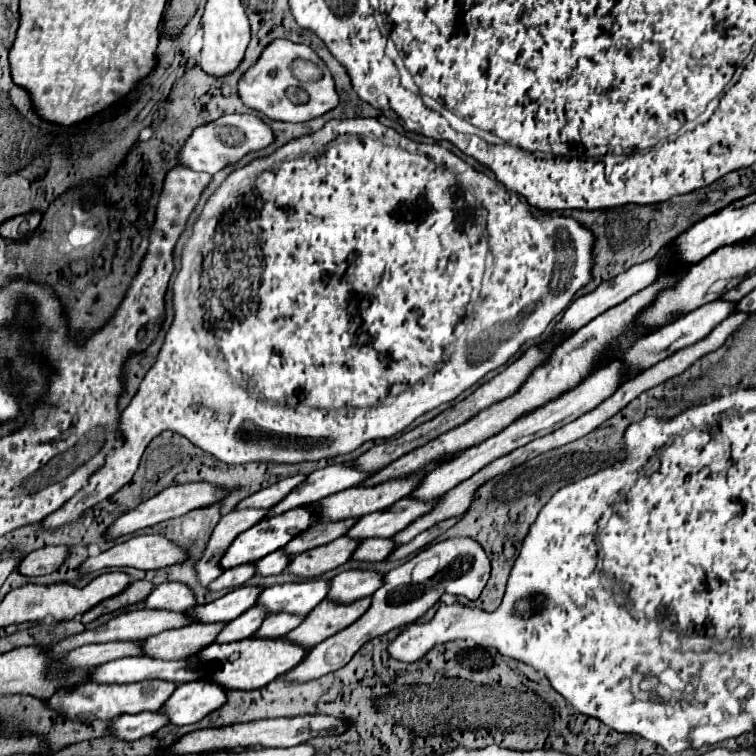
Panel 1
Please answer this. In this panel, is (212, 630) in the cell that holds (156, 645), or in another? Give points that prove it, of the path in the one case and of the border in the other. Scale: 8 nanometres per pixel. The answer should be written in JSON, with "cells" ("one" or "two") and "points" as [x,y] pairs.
{"cells":"one","points":[[184,641]]}

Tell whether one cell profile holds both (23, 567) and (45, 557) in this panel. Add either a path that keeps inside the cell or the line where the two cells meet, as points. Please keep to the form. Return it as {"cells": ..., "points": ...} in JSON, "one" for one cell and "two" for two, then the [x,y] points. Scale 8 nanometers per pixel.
{"cells":"one","points":[[34,564]]}

